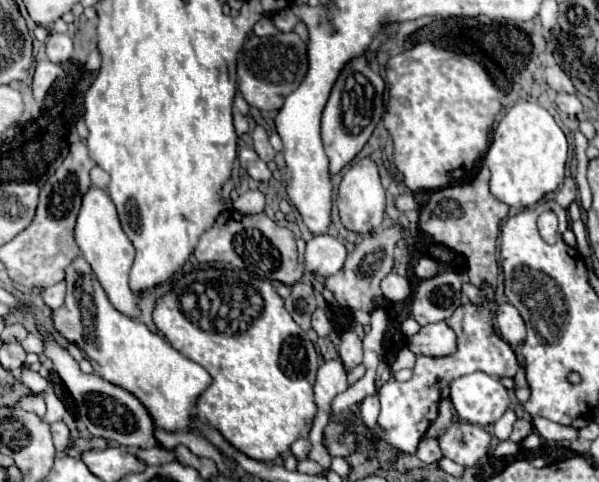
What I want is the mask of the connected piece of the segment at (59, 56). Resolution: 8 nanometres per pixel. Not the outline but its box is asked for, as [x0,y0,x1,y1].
[47,33,73,63]

